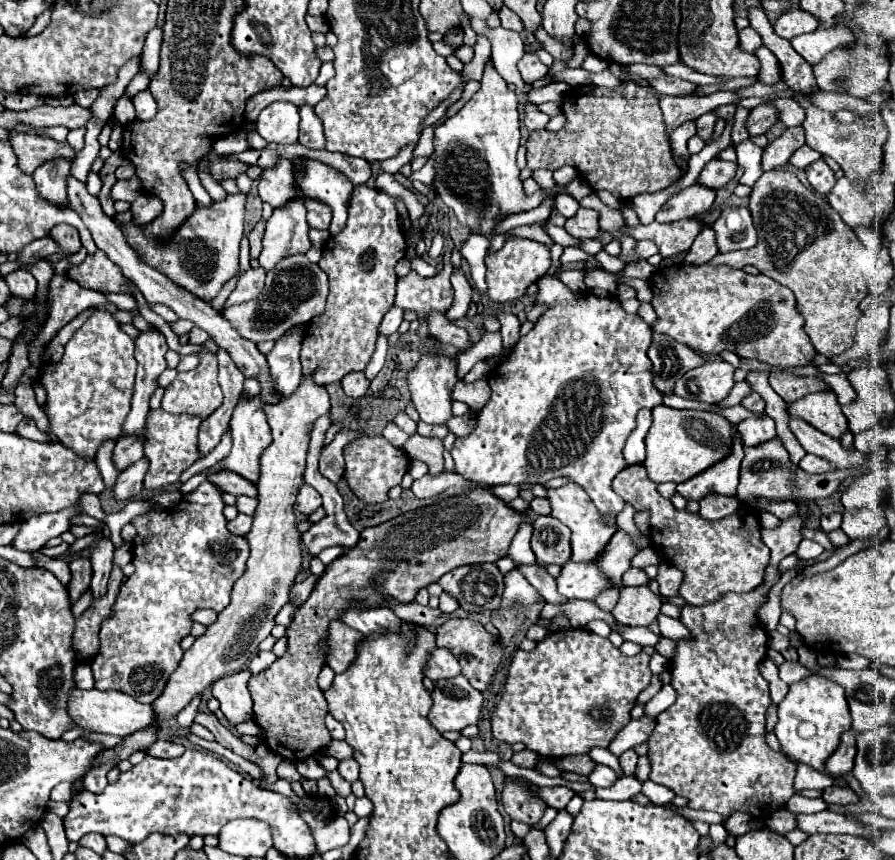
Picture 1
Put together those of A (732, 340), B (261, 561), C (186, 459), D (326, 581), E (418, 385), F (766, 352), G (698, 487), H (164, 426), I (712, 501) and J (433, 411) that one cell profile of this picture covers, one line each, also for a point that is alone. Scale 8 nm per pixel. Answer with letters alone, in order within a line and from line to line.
A F
B
C H
D
E J
G
I

